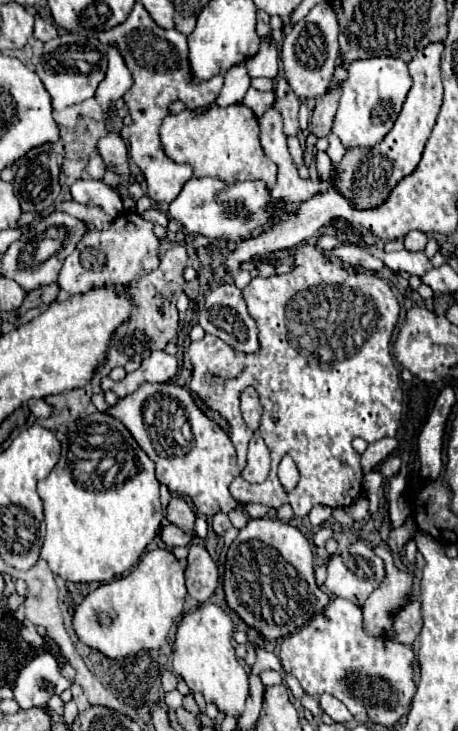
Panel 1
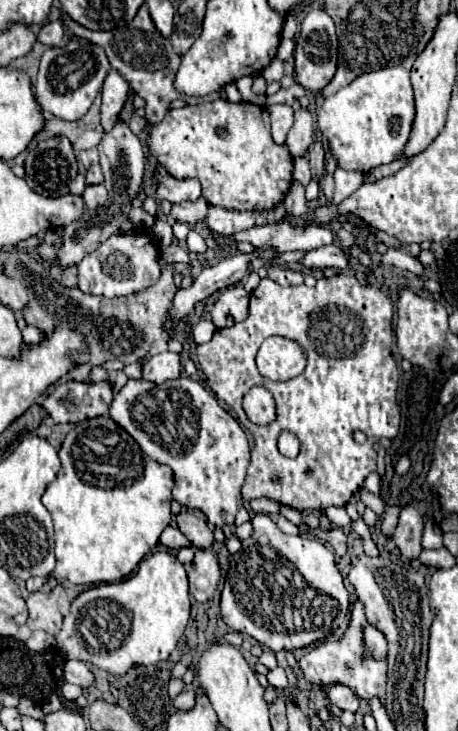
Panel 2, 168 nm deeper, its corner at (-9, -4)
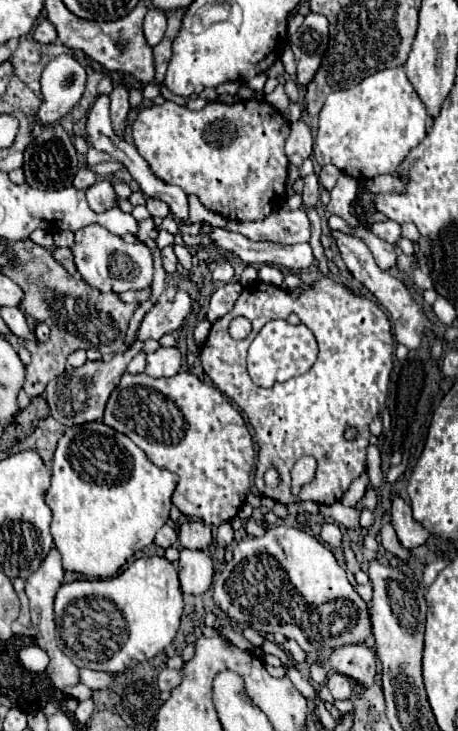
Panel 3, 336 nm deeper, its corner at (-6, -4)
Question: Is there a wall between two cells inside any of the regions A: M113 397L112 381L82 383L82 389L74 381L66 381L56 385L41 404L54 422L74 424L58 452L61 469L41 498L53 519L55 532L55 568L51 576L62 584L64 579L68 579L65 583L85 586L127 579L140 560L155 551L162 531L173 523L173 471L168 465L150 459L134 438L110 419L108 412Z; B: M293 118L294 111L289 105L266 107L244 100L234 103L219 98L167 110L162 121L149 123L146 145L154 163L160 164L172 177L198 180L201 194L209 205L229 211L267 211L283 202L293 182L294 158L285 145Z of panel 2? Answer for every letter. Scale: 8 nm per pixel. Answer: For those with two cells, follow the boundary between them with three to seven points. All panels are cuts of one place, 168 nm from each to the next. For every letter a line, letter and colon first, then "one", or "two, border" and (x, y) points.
A: two, border (107, 415), (87, 418), (74, 424)
B: two, border (267, 107), (271, 137), (275, 142), (284, 144)

